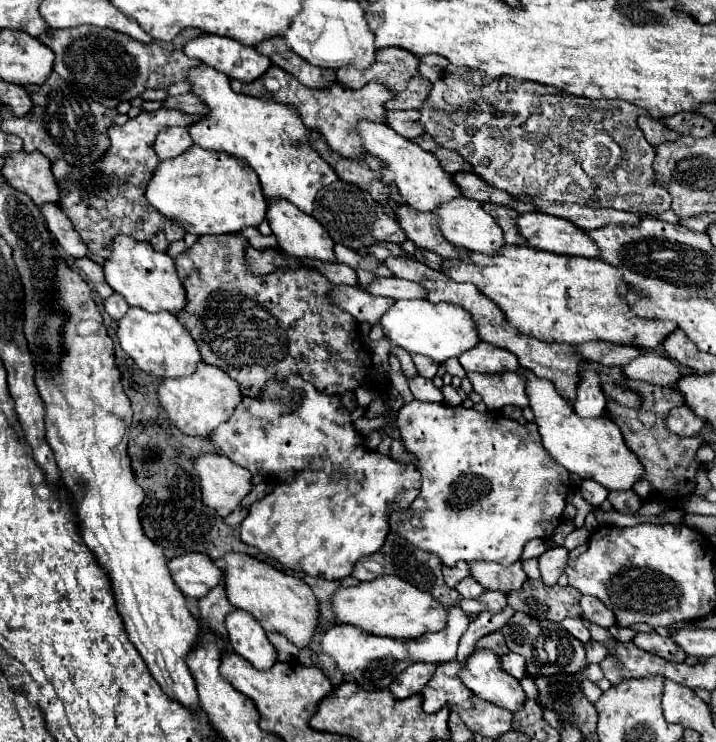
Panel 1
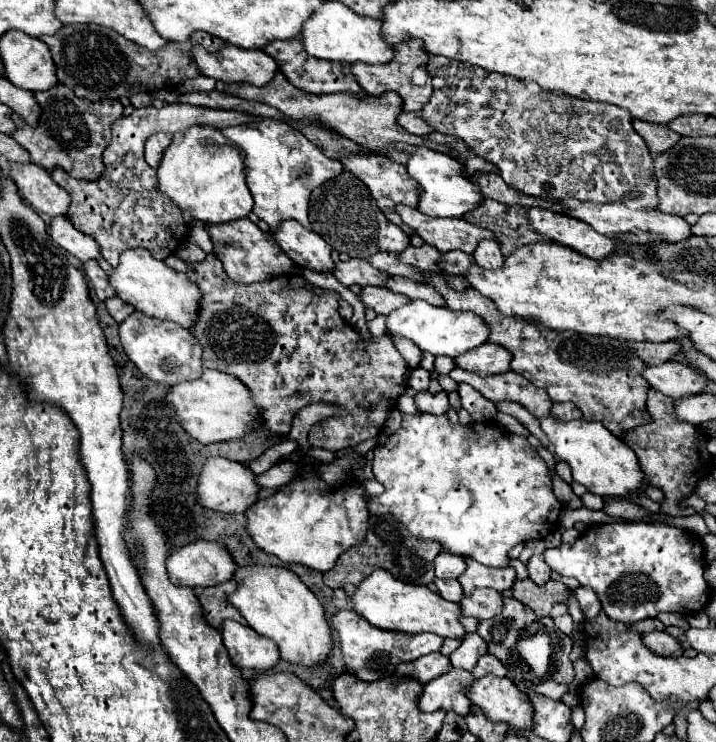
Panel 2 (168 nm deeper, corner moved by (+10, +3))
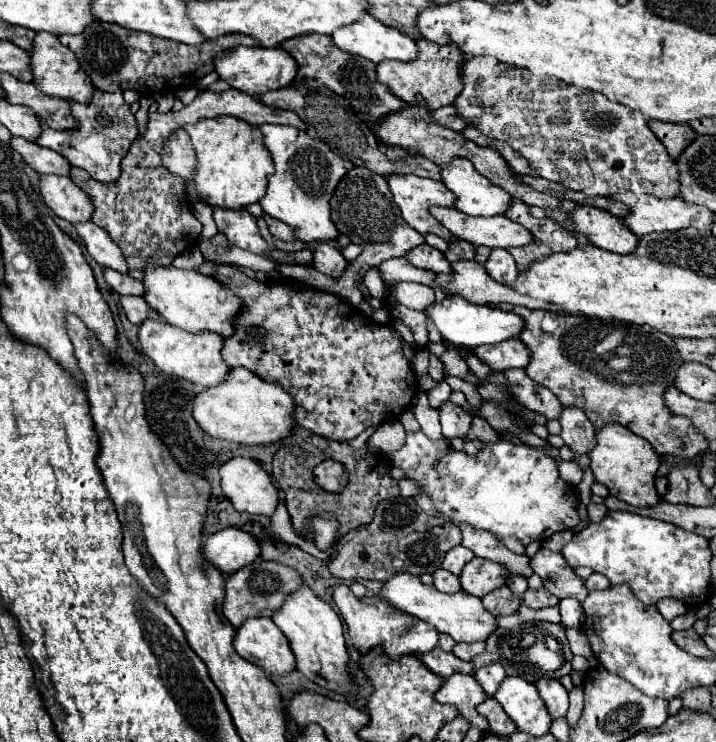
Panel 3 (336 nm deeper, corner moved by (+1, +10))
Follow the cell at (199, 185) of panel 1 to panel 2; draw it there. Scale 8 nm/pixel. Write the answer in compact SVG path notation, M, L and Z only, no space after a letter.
M198 125L174 133L158 167L158 189L202 223L228 223L252 211L252 195L244 173L242 151L238 151L220 129Z

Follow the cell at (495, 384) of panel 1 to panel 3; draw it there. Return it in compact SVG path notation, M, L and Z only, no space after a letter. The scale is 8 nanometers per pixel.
M513 368L505 371L509 389L516 400L523 407L539 412L543 416L547 416L549 420L557 420L563 406L561 402L555 398L555 394L547 388L541 388L539 384L535 384L525 370Z

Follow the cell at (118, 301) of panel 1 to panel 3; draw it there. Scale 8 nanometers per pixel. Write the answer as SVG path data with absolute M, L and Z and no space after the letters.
M121 296L121 306L131 324L141 324L143 320L161 320L161 316L149 308L149 304L141 296Z

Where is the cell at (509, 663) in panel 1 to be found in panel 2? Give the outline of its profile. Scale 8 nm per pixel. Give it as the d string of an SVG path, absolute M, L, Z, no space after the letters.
M484 655L478 659L476 667L472 669L474 679L480 679L482 675L496 675L496 677L506 677L506 669L502 667L502 663L492 657L492 655Z

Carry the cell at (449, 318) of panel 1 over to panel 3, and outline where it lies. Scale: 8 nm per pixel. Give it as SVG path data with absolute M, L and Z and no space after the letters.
M449 296L443 302L433 302L425 310L425 316L441 332L443 340L447 340L455 346L471 348L471 350L481 344L497 344L497 342L509 340L509 338L517 336L525 326L523 320L513 312L503 312L503 310L491 308L491 306L467 304L465 300L459 300L459 296Z

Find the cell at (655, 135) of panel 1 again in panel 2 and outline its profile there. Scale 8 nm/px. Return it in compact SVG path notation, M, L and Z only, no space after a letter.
M634 121L632 125L636 133L646 141L652 157L668 151L680 139L680 135L670 131L666 125L654 125L654 123L642 123L642 121Z

